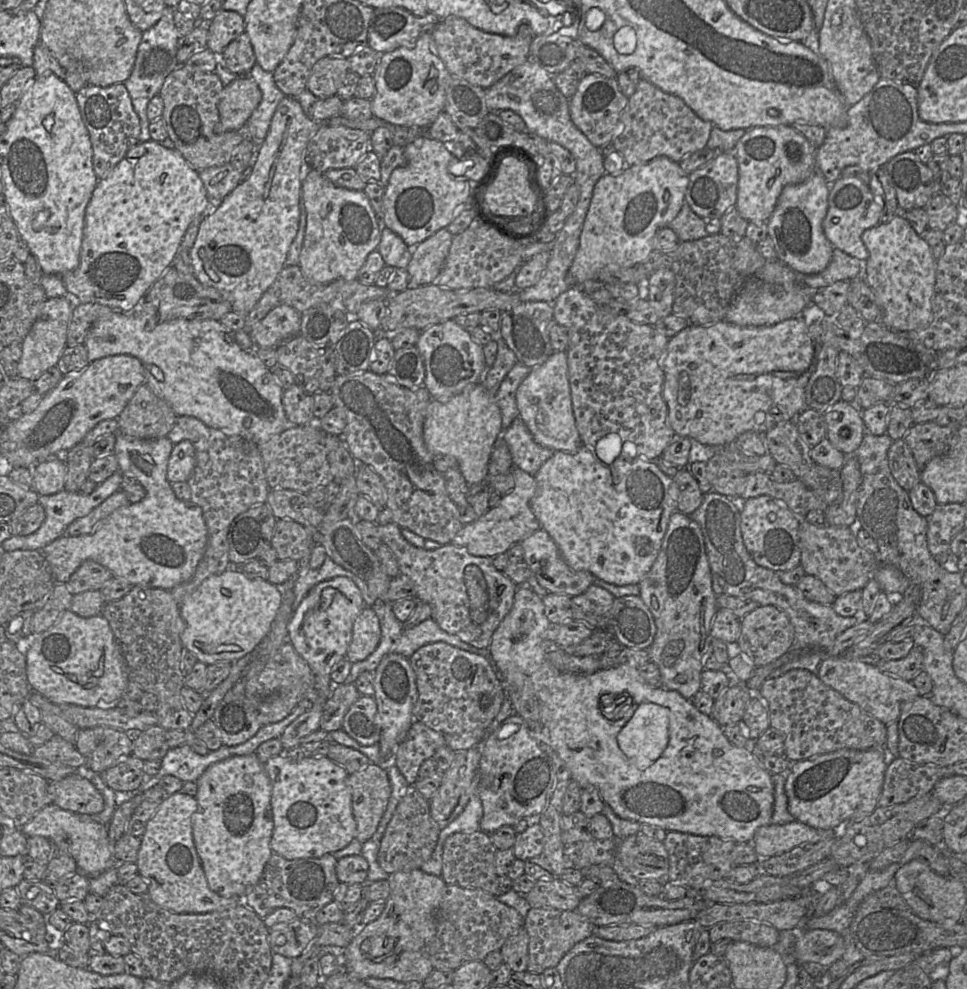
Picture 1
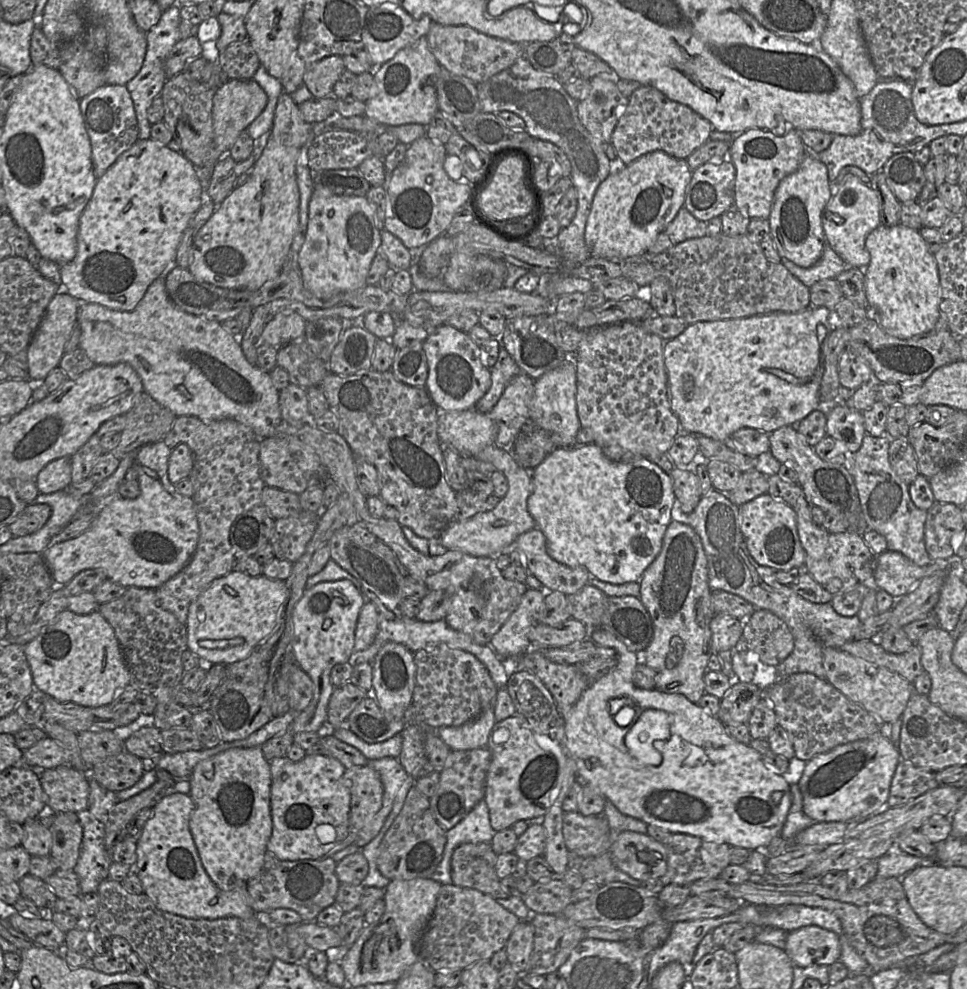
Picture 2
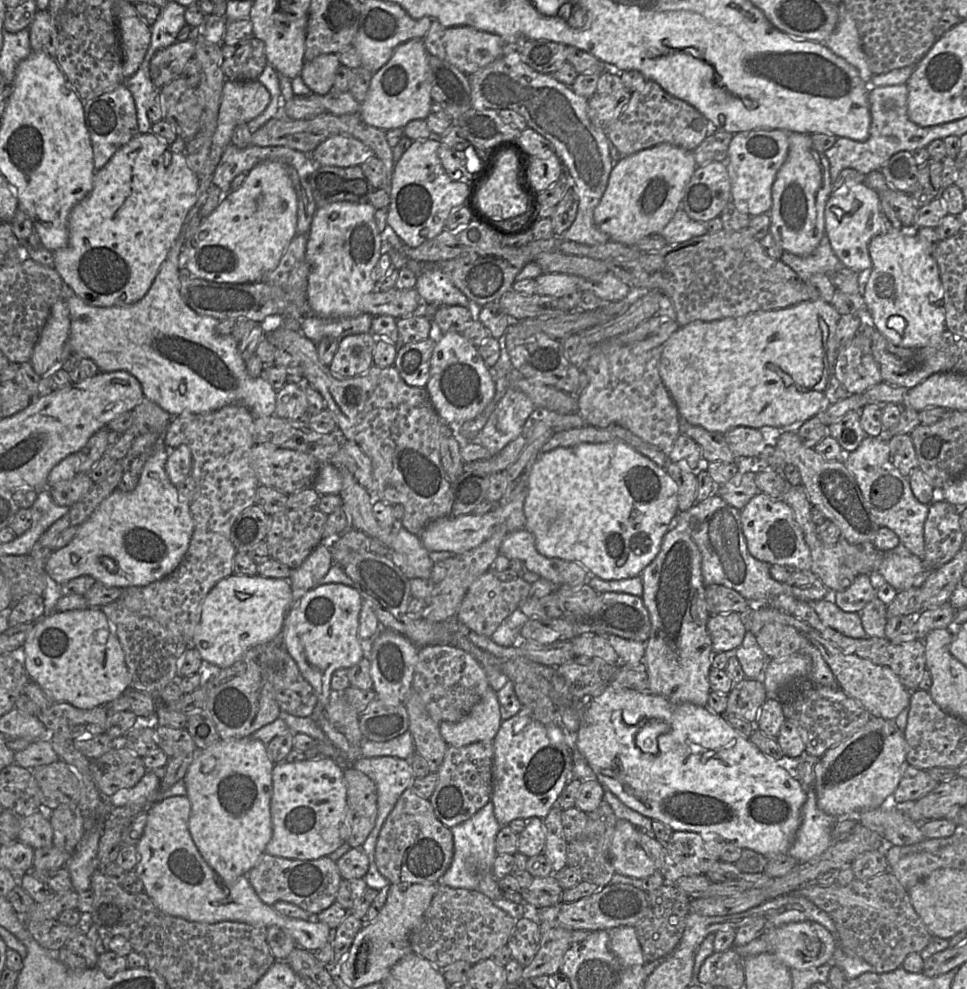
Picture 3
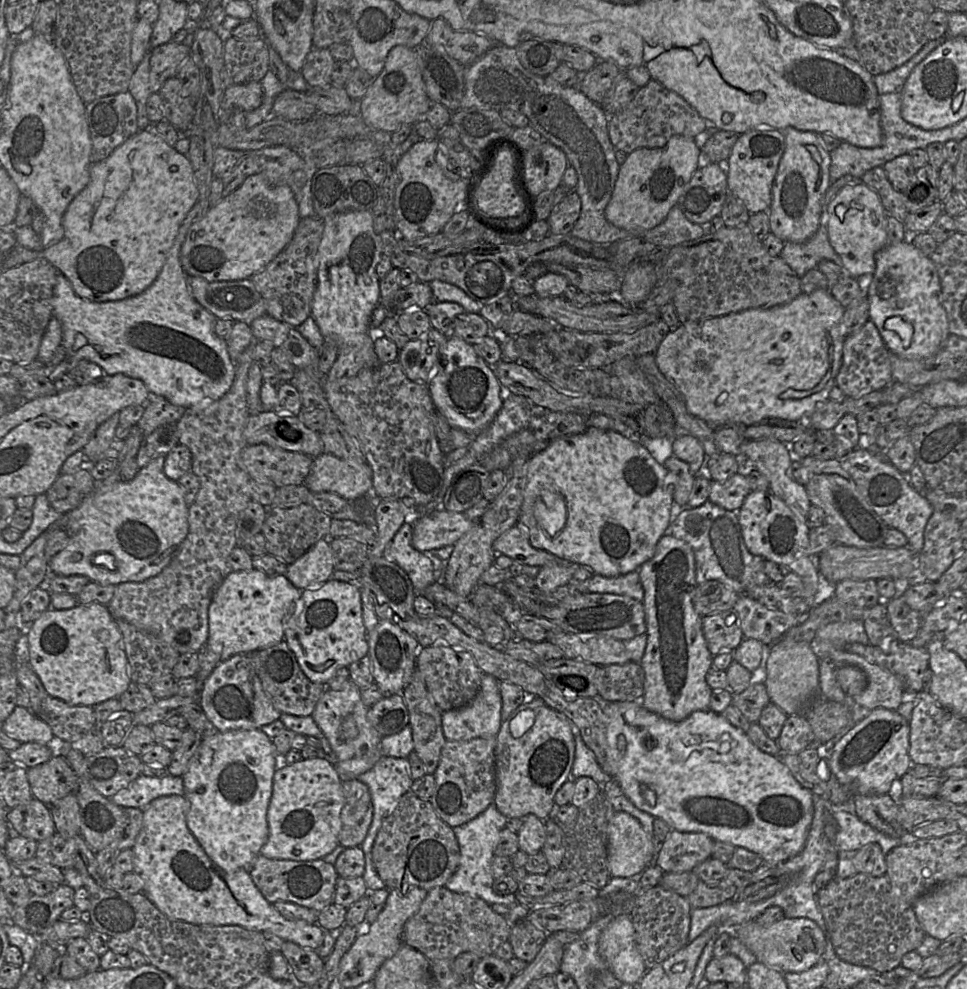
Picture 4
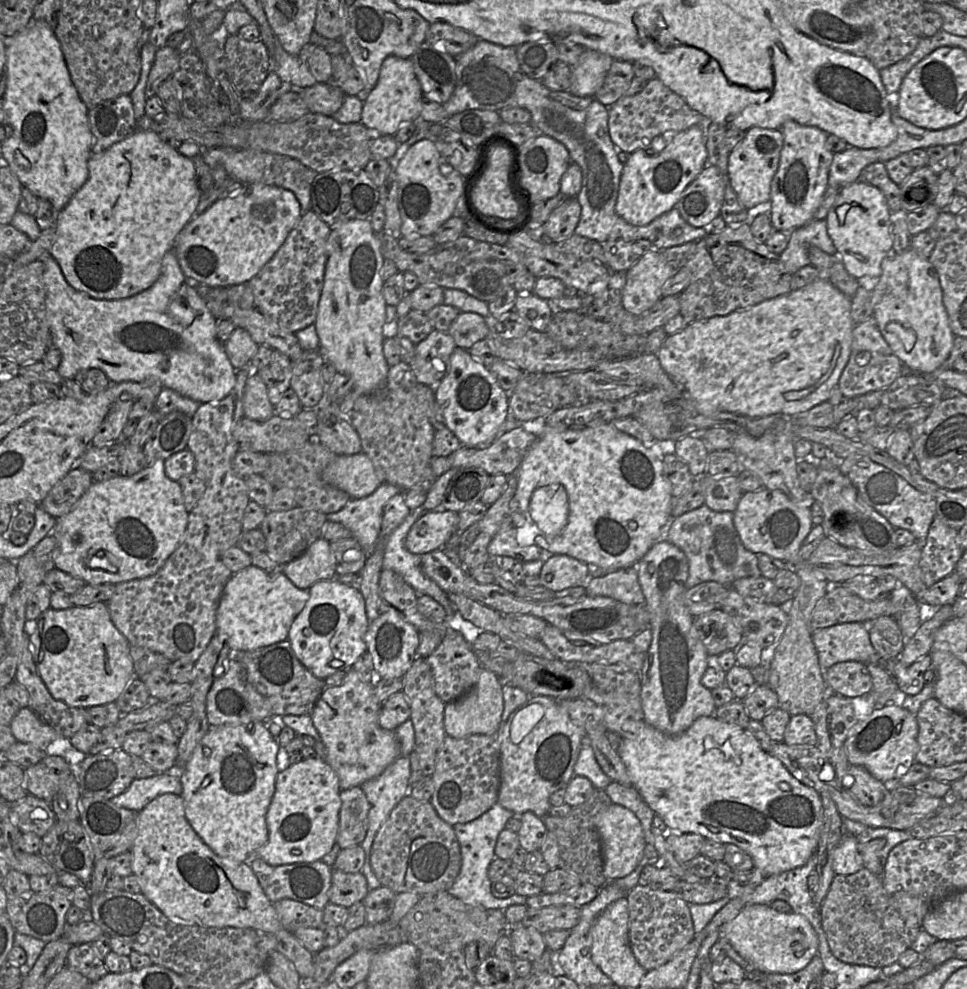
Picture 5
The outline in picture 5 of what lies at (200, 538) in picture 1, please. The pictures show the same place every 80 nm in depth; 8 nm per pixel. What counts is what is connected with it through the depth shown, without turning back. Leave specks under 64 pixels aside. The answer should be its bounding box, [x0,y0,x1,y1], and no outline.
[52,459,189,585]

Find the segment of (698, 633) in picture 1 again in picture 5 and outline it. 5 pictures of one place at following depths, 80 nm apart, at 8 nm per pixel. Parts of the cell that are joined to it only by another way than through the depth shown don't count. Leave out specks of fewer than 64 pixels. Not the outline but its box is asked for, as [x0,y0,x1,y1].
[635,540,716,736]

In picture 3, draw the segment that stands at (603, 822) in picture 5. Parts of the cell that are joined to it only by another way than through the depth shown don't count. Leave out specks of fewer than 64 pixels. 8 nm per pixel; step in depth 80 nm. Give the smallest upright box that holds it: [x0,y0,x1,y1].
[610,820,664,879]

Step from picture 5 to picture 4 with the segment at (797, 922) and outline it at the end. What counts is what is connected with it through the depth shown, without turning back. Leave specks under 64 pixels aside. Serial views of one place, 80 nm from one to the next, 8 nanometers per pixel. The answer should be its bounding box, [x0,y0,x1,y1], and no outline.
[731,918,826,973]

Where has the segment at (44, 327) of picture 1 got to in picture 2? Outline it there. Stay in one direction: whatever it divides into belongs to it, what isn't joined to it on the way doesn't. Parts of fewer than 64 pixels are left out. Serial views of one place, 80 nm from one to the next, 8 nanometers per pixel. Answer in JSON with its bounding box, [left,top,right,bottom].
[26,285,80,380]

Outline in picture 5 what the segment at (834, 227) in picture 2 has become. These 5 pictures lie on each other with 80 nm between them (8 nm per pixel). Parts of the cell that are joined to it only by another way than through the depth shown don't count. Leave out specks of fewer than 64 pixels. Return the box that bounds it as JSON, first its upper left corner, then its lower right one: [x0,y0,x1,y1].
[826,181,895,279]

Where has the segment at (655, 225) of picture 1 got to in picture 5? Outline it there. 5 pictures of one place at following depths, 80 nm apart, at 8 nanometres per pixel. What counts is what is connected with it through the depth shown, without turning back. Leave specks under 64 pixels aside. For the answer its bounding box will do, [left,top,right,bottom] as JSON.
[615,124,709,226]

